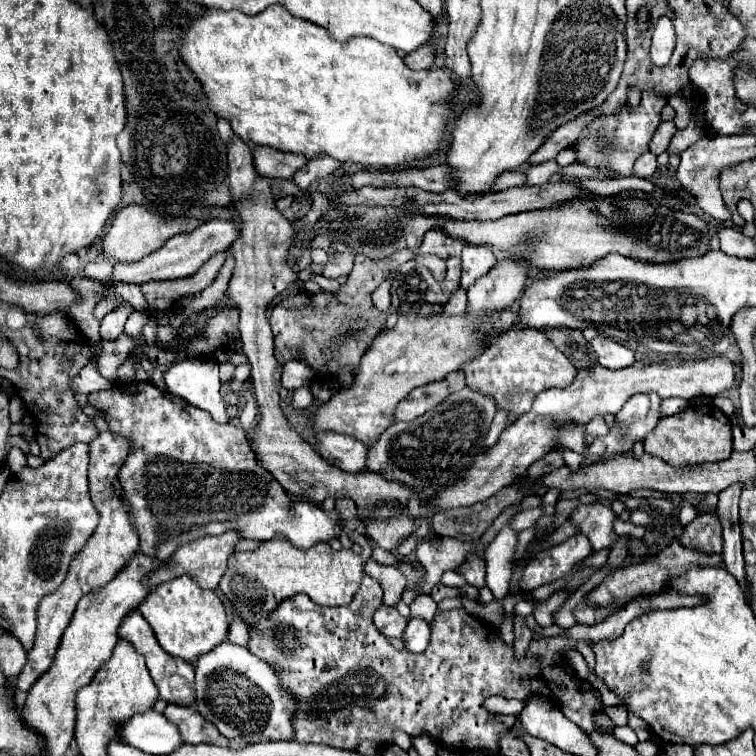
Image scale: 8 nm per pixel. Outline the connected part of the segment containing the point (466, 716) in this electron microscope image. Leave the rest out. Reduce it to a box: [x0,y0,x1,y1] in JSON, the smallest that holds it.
[249,575,701,753]

